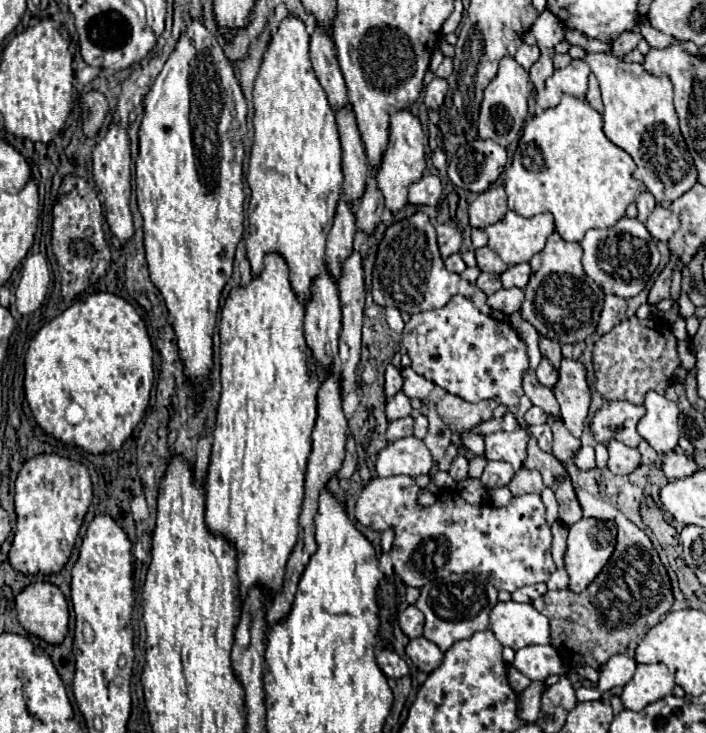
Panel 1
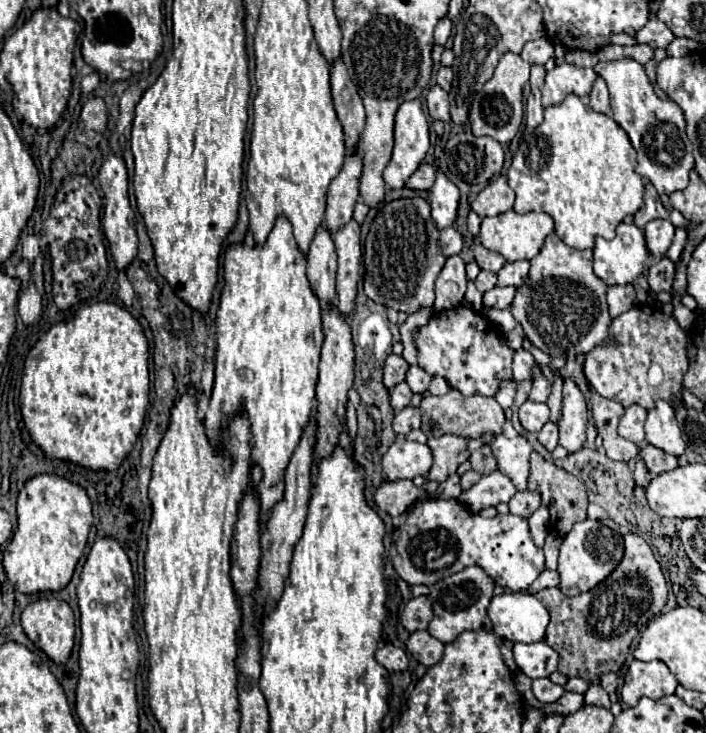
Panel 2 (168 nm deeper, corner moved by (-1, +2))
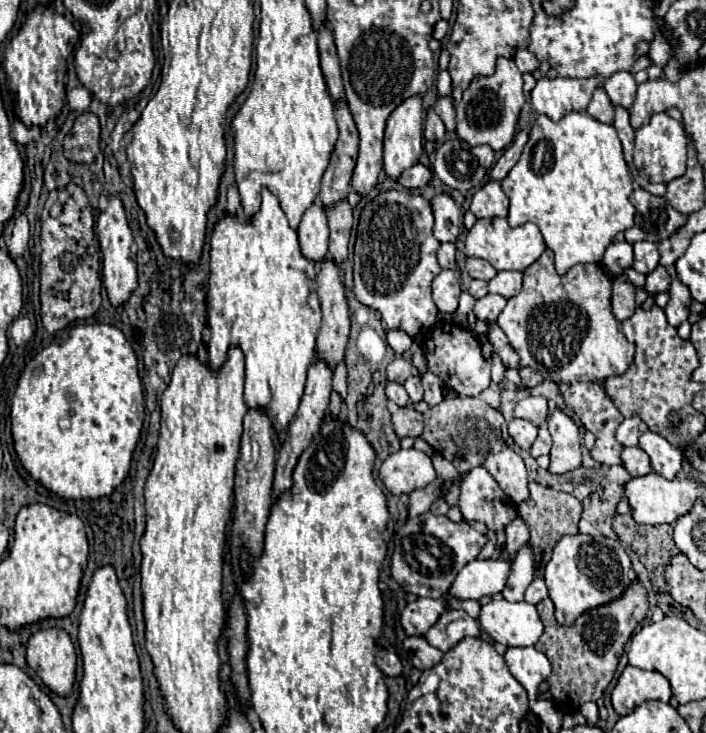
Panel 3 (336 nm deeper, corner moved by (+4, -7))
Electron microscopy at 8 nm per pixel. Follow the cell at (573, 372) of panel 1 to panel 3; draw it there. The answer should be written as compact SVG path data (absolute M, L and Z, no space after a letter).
M556 409L548 417L548 429L552 435L552 451L550 451L550 473L562 475L574 471L582 465L580 455L580 429L572 421L570 415Z

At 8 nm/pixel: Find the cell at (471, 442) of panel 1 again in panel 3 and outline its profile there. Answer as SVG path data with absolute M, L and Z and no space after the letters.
M476 467L464 477L458 507L464 521L482 521L496 533L518 517L516 505L508 495L504 495L500 485L484 467Z

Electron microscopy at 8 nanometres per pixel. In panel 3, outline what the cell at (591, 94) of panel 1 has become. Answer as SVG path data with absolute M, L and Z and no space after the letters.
M598 87L592 95L592 101L586 109L594 119L602 121L602 123L612 123L614 121L614 107L612 107L612 101L608 99L606 91L602 87Z

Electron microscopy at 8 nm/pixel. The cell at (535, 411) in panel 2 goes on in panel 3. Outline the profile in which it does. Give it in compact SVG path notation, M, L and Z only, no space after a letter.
M512 419L508 423L508 433L520 449L528 451L532 447L536 435L538 435L538 429L532 427L532 423L528 423L526 419Z

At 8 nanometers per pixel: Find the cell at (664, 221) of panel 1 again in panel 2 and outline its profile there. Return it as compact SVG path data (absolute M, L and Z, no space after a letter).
M667 218L651 220L645 226L647 248L649 248L651 256L655 256L655 258L661 258L667 254L671 242L673 242L673 236L675 236L675 226Z

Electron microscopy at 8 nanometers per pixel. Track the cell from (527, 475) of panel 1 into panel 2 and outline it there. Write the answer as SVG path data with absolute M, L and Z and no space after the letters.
M523 490L517 492L511 500L509 500L509 508L513 514L529 518L537 508L541 506L541 494L533 492L533 490Z

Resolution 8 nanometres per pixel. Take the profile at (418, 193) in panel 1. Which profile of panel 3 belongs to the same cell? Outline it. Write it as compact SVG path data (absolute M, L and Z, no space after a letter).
M416 163L398 177L398 183L402 183L402 187L406 189L420 189L430 181L430 177L432 177L432 171L426 165Z

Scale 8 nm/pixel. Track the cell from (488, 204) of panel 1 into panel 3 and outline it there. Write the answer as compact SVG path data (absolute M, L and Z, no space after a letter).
M490 181L480 187L470 203L470 211L478 217L506 217L508 215L508 197L504 195L500 181Z

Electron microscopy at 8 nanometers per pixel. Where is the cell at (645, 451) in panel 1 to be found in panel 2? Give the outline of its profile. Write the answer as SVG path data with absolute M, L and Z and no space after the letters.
M637 458L637 464L635 464L635 470L633 472L635 487L644 486L645 484L647 484L647 474L648 470L647 468L645 468L643 460L641 460L641 458Z

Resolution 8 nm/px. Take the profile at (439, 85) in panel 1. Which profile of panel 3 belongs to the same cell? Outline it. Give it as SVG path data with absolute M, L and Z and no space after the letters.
M434 109L428 111L428 117L426 117L426 127L424 127L424 137L426 141L434 141L434 143L440 143L446 135L446 129L444 129L444 123L442 119L434 113Z

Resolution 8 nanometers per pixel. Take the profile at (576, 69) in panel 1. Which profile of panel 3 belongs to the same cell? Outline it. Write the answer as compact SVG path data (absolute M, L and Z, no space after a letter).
M542 77L530 93L530 105L536 113L548 115L552 121L560 121L566 113L586 111L598 79L564 79Z

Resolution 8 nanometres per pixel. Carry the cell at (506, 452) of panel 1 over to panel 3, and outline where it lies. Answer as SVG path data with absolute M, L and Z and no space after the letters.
M504 447L500 453L488 455L484 467L514 503L522 503L524 499L528 499L530 493L524 461L510 447Z

